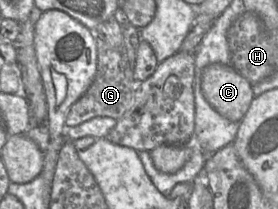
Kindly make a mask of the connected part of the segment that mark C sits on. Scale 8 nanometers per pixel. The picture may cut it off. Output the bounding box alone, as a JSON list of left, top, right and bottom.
[201,63,255,123]

